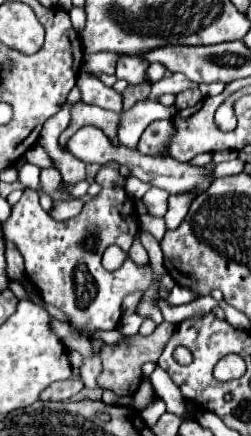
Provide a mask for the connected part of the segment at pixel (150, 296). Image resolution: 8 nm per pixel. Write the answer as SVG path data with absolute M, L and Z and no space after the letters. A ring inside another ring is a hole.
M147 291L145 295L143 295L143 301L141 301L141 305L137 307L137 313L139 315L145 315L145 317L151 317L157 325L163 321L163 315L161 315L161 311L159 311L159 307L155 307L153 305L153 301L157 299L157 291Z

